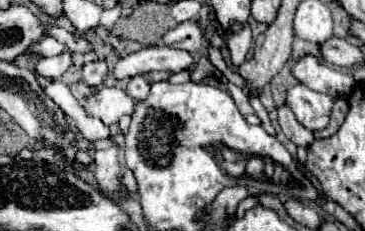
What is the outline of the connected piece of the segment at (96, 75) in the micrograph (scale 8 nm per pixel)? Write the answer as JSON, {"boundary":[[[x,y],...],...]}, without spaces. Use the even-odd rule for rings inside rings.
{"boundary":[[[92,61],[82,67],[82,81],[90,87],[100,85],[106,79],[106,75],[108,75],[108,67],[104,61]]]}

